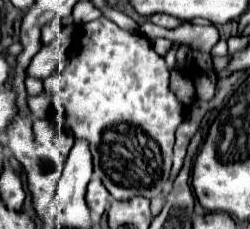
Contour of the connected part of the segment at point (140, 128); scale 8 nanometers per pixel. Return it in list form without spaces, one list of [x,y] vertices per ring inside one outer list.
[[[99,18],[77,26],[77,42],[70,53],[69,64],[65,64],[59,74],[43,80],[44,90],[51,98],[52,122],[59,130],[69,130],[75,138],[89,142],[93,172],[117,200],[127,200],[131,196],[157,198],[169,182],[175,130],[185,118],[185,108],[169,90],[169,74],[169,66],[153,52],[147,38],[129,34],[111,20]]]

